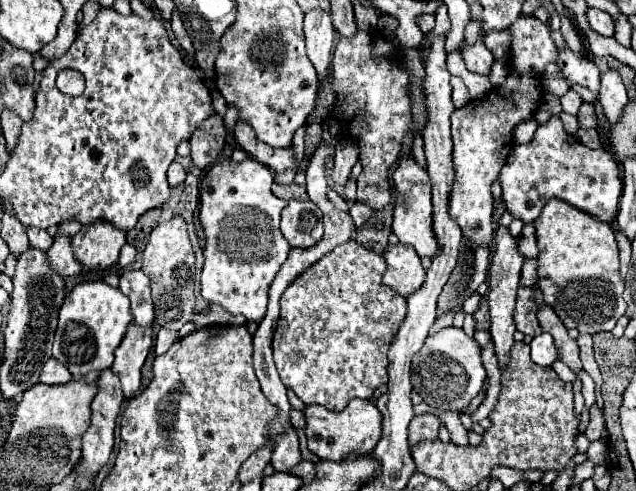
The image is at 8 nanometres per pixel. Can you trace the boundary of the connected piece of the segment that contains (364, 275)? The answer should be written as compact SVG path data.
M348 241L306 269L282 293L280 319L272 337L274 361L282 383L306 405L316 403L330 411L342 411L350 399L370 399L376 387L388 383L386 353L398 325L402 325L402 317L406 317L406 301L402 295L382 285L384 269L386 263L382 255L376 255L356 241Z

